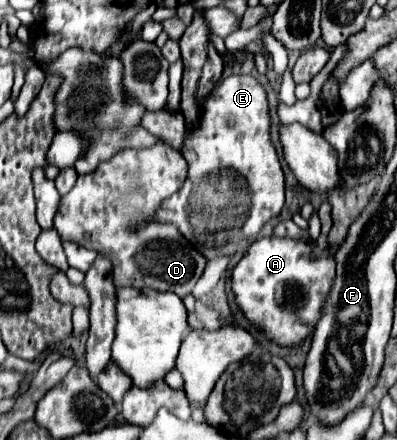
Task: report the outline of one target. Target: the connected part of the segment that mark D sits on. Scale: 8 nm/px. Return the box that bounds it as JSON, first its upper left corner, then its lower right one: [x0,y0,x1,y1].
[54,144,208,298]

